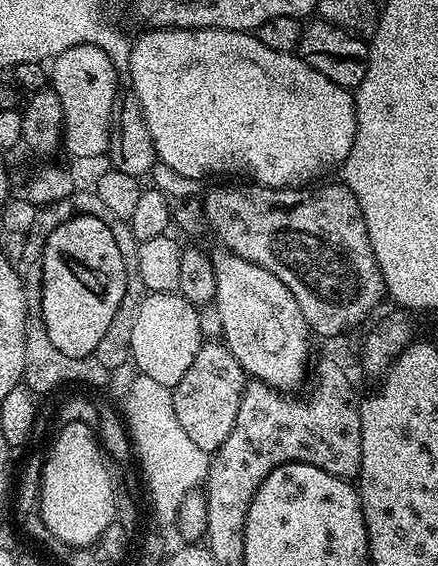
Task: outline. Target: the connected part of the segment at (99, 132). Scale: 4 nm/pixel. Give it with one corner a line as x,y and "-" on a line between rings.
81,45
53,58
48,77
64,111
62,145
71,158
100,156
110,147
110,127
113,119
113,101
120,92
116,63
100,51
100,47

